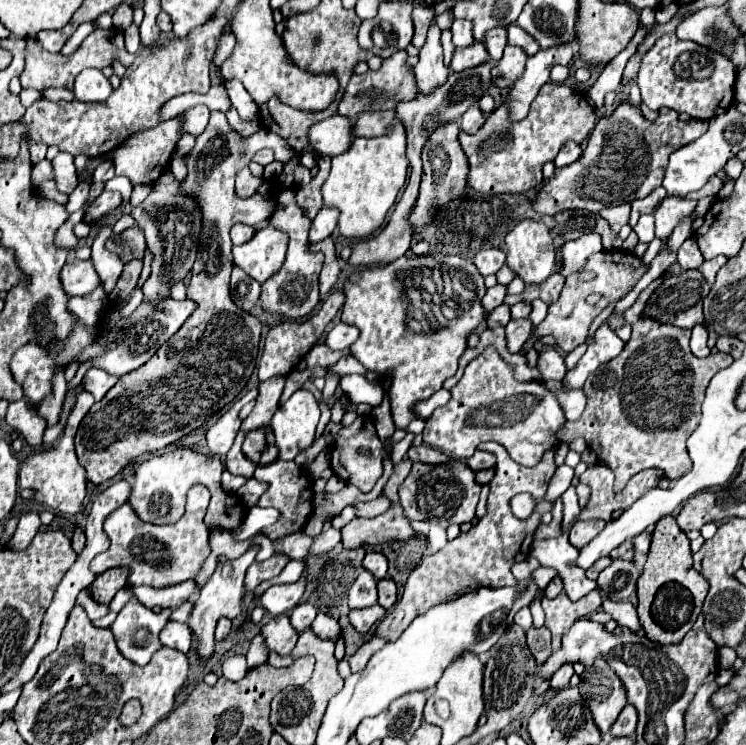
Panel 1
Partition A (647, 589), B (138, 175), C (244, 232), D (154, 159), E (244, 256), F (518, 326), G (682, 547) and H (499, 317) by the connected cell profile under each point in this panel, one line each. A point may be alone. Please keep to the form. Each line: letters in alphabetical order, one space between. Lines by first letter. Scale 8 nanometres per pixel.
A G
B D
C
E
F
H

